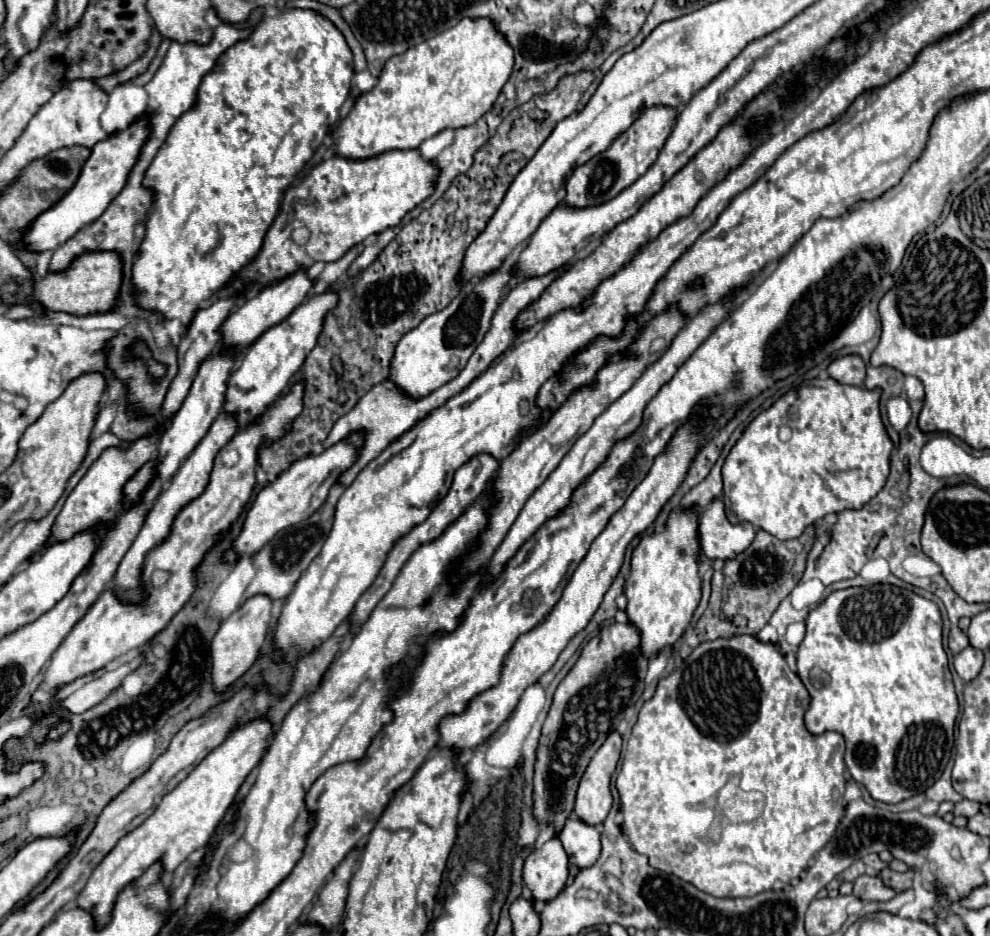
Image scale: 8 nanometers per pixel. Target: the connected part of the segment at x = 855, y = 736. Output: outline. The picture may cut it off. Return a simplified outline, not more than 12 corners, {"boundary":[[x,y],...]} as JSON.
{"boundary":[[936,602],[808,612],[812,734],[874,800],[942,776],[958,716]]}

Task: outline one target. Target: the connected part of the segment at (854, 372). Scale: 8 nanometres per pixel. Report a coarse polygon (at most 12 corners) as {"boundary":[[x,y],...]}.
{"boundary":[[840,356],[828,374],[842,384],[862,386],[866,368],[860,356]]}

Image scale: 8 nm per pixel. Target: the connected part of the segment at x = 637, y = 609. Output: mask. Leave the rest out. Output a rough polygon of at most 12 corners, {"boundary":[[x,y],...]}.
{"boundary":[[696,510],[644,536],[624,588],[646,658],[700,602]]}

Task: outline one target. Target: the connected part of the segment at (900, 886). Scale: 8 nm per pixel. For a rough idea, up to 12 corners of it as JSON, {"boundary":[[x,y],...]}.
{"boundary":[[880,872],[884,884],[896,892],[912,888],[914,872]]}

